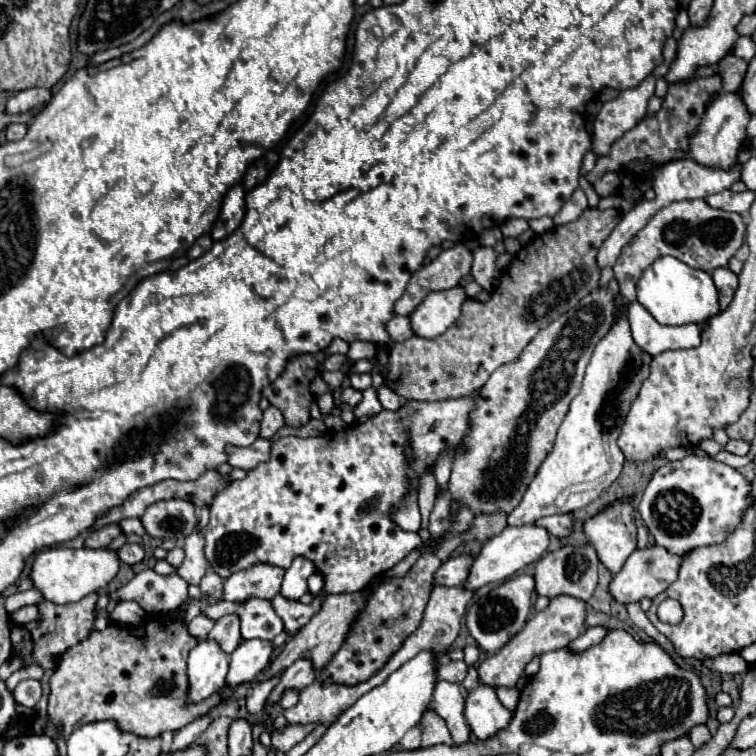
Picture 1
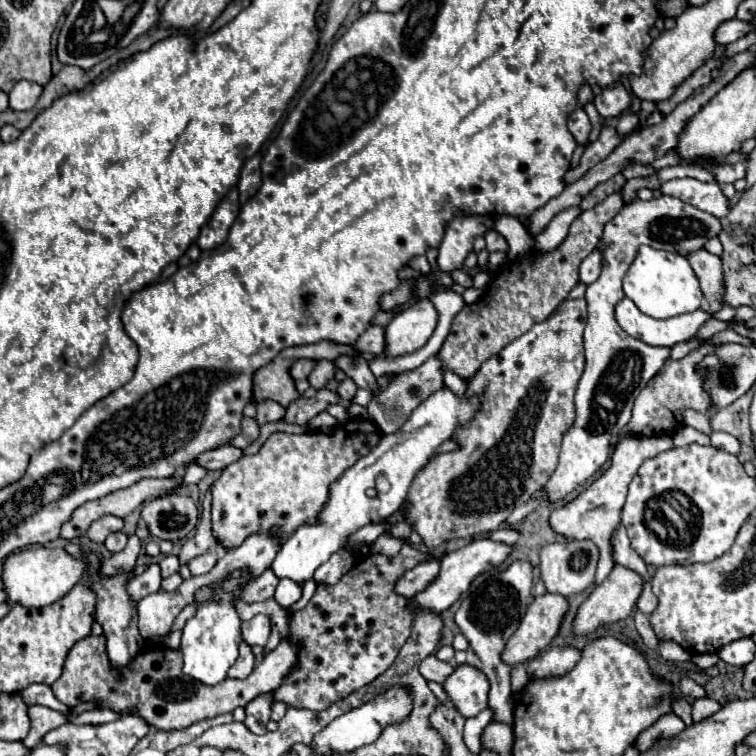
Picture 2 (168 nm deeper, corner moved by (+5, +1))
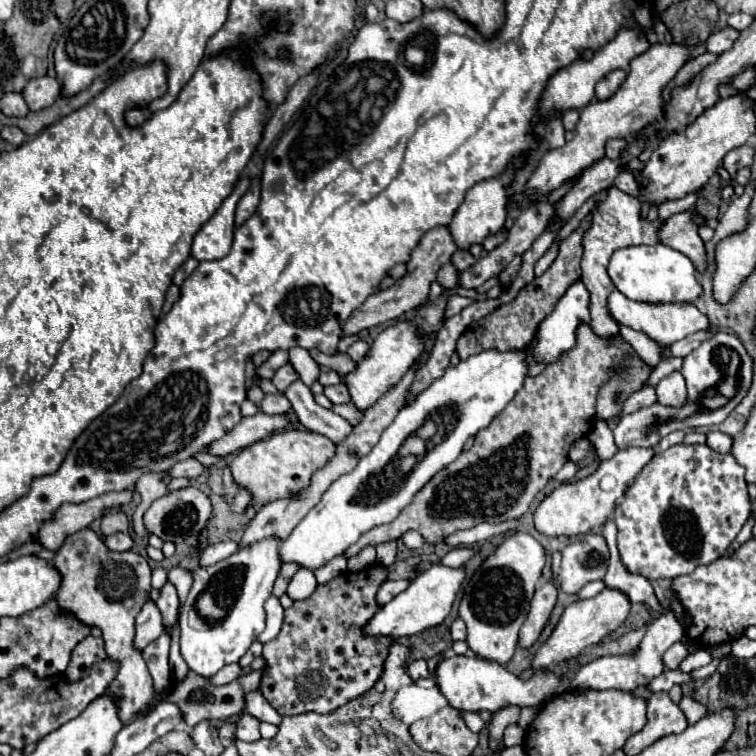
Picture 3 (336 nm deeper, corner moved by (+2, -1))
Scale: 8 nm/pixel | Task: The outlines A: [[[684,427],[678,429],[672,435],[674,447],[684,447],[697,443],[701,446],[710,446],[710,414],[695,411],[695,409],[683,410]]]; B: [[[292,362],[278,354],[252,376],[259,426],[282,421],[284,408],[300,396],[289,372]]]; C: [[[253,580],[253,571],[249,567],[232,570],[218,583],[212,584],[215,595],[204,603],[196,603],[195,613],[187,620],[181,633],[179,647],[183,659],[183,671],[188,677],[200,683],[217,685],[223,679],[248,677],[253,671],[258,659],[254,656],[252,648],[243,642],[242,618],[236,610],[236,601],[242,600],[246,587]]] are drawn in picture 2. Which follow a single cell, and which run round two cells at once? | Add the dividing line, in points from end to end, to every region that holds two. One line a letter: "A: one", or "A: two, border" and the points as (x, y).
A: two, border (684, 426), (696, 428), (709, 436)
B: two, border (256, 402), (271, 398), (283, 408)
C: two, border (242, 641), (238, 645), (238, 655), (226, 672), (227, 676)

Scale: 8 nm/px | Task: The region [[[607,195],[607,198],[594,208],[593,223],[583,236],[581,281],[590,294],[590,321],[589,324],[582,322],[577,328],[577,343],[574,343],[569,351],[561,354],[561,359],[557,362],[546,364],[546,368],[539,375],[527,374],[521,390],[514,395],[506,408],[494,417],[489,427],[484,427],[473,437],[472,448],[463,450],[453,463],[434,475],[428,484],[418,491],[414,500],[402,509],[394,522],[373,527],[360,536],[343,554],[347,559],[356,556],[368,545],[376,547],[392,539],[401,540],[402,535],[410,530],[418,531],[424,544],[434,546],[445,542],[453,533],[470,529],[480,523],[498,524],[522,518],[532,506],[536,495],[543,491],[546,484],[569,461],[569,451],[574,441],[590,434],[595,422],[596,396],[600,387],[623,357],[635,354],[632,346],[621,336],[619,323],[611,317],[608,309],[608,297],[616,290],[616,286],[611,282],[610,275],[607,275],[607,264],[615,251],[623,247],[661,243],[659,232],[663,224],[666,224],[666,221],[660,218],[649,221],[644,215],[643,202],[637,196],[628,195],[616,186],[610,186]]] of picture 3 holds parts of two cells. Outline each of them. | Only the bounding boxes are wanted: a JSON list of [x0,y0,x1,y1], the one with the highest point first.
[[581,186,666,339],[343,323,635,559]]

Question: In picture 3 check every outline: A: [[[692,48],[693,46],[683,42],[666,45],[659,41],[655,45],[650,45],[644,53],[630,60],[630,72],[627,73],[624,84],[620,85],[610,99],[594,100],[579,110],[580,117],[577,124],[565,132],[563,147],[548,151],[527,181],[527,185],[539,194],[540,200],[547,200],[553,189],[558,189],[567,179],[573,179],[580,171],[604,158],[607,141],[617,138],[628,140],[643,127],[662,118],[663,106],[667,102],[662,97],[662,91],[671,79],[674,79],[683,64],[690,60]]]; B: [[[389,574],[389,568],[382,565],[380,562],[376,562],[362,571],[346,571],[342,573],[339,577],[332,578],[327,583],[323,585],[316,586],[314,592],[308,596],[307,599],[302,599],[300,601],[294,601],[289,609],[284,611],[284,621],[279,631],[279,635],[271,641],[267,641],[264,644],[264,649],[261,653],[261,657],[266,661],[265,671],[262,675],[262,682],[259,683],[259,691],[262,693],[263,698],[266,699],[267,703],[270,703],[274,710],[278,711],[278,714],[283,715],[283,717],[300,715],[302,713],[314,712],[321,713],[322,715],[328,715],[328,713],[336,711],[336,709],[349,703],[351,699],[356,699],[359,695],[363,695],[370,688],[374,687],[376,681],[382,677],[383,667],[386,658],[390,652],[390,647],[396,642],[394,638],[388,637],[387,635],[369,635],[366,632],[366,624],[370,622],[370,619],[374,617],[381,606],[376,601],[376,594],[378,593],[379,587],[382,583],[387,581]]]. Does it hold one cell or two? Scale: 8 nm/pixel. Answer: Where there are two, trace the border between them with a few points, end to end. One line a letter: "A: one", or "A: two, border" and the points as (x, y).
A: one
B: one

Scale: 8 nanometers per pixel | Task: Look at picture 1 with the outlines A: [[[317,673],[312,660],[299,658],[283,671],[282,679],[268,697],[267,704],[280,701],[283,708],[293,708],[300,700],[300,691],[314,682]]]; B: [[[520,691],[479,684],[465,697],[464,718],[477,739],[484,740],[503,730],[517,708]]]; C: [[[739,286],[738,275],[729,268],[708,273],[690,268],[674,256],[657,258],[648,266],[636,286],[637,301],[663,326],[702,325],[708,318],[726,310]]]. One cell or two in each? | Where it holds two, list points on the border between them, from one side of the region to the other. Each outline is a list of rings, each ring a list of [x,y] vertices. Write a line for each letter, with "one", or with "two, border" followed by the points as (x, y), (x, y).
A: two, border (301, 690), (296, 687), (288, 687), (281, 694), (280, 700)
B: two, border (495, 689), (497, 699), (512, 711)
C: two, border (711, 273), (711, 279), (717, 289), (718, 305), (721, 309)

